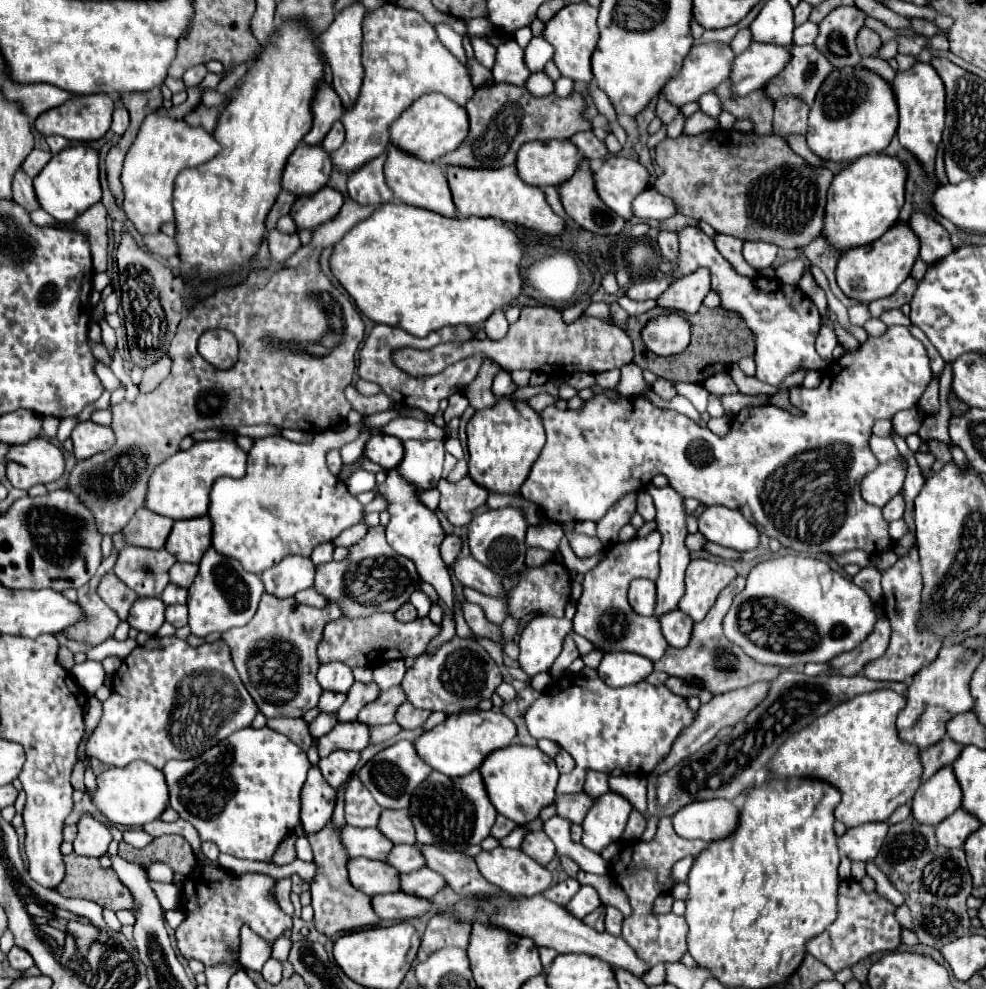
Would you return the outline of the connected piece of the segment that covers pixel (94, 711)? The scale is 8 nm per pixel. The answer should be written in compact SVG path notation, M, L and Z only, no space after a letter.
M88 697L86 709L84 709L84 737L82 739L90 739L90 735L94 733L94 729L98 727L102 719L102 701L98 701L96 697Z

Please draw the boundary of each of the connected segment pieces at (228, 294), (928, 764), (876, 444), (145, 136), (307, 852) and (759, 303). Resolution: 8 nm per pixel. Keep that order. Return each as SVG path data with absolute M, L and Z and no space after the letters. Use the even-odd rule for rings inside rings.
M344 201L340 213L318 227L310 245L300 247L284 265L270 265L250 269L250 273L234 285L218 287L214 295L200 301L178 325L170 343L172 371L170 375L148 393L138 393L134 401L120 401L112 407L112 429L116 429L116 445L108 453L100 453L86 461L78 461L70 473L68 485L94 513L100 533L120 533L130 521L132 513L144 505L146 483L152 469L180 449L180 441L194 433L218 427L260 425L274 423L282 429L300 431L328 431L346 421L352 405L344 397L344 387L352 383L356 371L356 351L364 341L364 323L350 299L332 285L332 281L320 269L320 251L328 245L336 245L358 221L370 217L374 207L358 205L356 201ZM206 329L228 329L236 335L240 345L240 357L232 369L220 371L210 365L198 353L198 339ZM298 345L306 345L302 351Z
M944 737L938 743L934 743L932 747L924 749L922 755L920 755L922 765L924 765L924 781L928 777L932 777L938 769L952 765L958 759L958 755L962 753L962 749L964 749L964 745L952 741L950 737Z
M872 435L870 437L870 449L872 449L872 453L876 455L878 461L880 459L886 459L886 461L892 461L892 459L898 461L900 459L900 453L898 453L898 449L896 449L896 445L894 445L894 441L890 437L880 439L880 437Z
M152 113L144 119L136 141L126 153L122 167L126 219L134 223L140 235L154 235L164 223L174 221L172 189L176 175L186 167L198 167L210 161L220 151L220 145L210 133L200 127L184 125L184 121L172 121L160 113Z
M300 837L296 841L296 853L298 853L298 859L302 861L312 861L312 849L310 849L310 843L306 837Z
M684 227L682 233L678 235L680 237L680 261L678 261L678 269L676 273L664 277L664 279L648 279L648 281L636 281L632 283L628 289L626 289L626 295L632 297L632 299L658 299L660 293L672 283L676 281L676 277L682 277L682 275L688 275L692 271L696 271L698 267L708 267L710 273L712 273L712 289L716 289L722 297L722 305L726 309L732 309L732 311L738 311L744 319L746 319L746 325L754 331L755 336L755 364L756 364L756 377L768 385L774 385L778 387L790 373L798 371L798 369L822 369L826 367L826 363L818 357L818 353L814 351L814 341L818 337L818 331L820 331L820 315L818 315L818 309L816 305L812 303L812 299L808 299L804 295L804 291L800 291L798 287L794 285L786 285L786 283L780 283L778 279L764 279L764 277L754 277L754 279L748 279L748 277L742 277L738 275L732 265L728 265L728 261L724 261L724 257L718 253L714 241L700 229L700 227Z

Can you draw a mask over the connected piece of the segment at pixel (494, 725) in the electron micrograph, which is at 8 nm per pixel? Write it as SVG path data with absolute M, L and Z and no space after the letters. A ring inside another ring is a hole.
M462 711L448 715L448 719L440 725L436 725L430 731L424 731L416 741L416 753L422 761L426 761L434 771L440 771L448 777L460 777L464 773L470 773L480 767L484 757L492 753L494 749L508 747L516 737L514 723L496 711Z

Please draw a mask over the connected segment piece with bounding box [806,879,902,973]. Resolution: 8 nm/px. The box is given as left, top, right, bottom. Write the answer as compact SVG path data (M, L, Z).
M854 879L842 881L838 887L838 917L836 921L820 935L812 937L806 945L808 953L814 955L818 961L828 965L834 973L852 967L860 959L878 953L878 951L890 951L900 945L900 923L894 917L894 905L874 893L864 893Z

